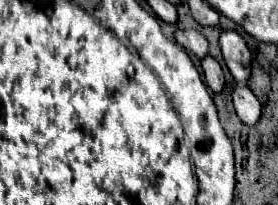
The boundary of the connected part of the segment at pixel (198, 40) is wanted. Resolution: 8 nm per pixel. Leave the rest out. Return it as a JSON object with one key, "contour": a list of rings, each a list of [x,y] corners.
{"contour":[[[175,30],[175,40],[185,50],[193,52],[197,58],[207,56],[209,44],[207,44],[207,40],[205,40],[205,36],[201,32],[197,32],[197,30]]]}

